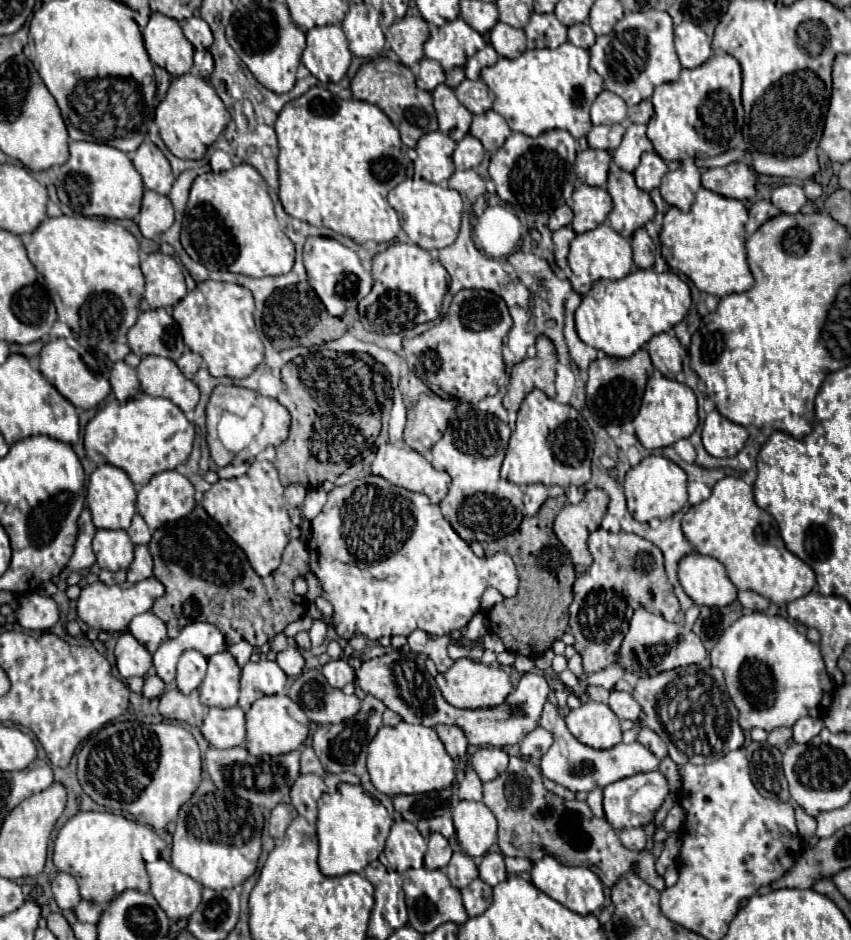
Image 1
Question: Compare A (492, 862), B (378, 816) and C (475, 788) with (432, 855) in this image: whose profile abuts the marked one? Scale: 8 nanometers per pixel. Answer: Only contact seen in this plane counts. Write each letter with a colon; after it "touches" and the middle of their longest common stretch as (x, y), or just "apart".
A: apart
B: apart
C: apart

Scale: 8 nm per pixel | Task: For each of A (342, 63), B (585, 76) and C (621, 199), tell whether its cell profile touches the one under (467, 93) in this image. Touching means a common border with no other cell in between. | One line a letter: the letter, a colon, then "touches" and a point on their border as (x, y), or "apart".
A: apart
B: touches (490, 90)
C: apart

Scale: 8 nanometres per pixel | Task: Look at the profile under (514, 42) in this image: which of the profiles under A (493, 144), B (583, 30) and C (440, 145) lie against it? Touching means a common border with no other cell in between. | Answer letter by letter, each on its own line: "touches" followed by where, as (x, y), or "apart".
A: apart
B: apart
C: apart

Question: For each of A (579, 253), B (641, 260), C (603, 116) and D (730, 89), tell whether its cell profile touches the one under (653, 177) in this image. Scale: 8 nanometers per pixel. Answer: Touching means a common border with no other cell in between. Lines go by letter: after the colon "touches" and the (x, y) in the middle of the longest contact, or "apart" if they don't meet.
A: apart
B: apart
C: apart
D: touches (660, 156)

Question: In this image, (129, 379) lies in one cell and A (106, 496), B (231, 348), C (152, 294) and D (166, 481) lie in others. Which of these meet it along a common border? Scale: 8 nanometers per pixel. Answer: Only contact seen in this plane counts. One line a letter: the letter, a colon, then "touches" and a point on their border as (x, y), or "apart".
A: apart
B: apart
C: apart
D: apart

